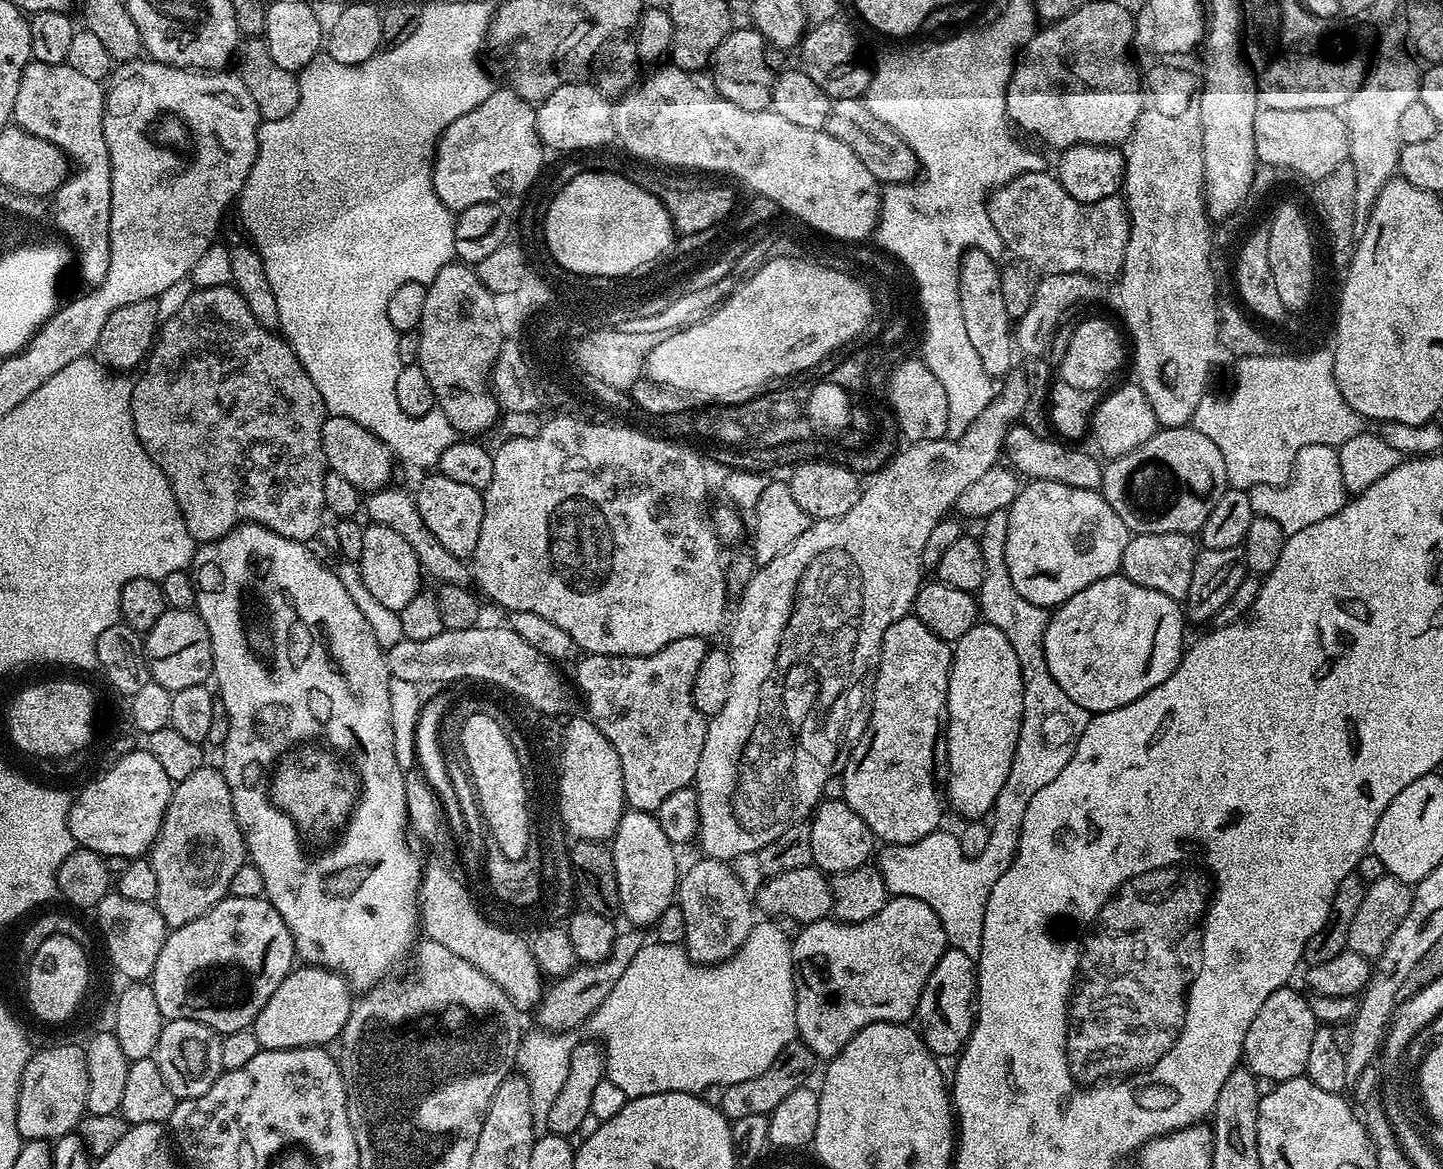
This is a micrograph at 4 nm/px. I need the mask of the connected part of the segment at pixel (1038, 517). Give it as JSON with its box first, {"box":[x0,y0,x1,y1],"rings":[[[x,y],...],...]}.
{"box":[1002,480,1130,610],"rings":[[[1034,480],[1025,483],[1006,509],[1007,516],[1008,525],[1002,529],[1002,535],[1010,582],[1026,602],[1034,602],[1034,606],[1045,610],[1064,604],[1074,598],[1078,590],[1086,590],[1086,586],[1102,578],[1117,575],[1124,548],[1130,539],[1122,518],[1114,514],[1099,491],[1066,486],[1061,482]]]}

